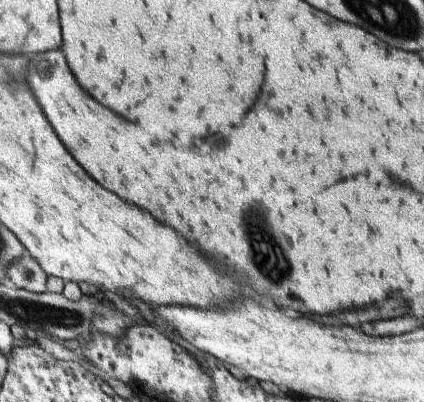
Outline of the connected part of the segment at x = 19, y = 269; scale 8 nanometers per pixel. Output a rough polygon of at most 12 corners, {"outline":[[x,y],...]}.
{"outline":[[27,250],[7,270],[19,289],[45,293],[47,274]]}

